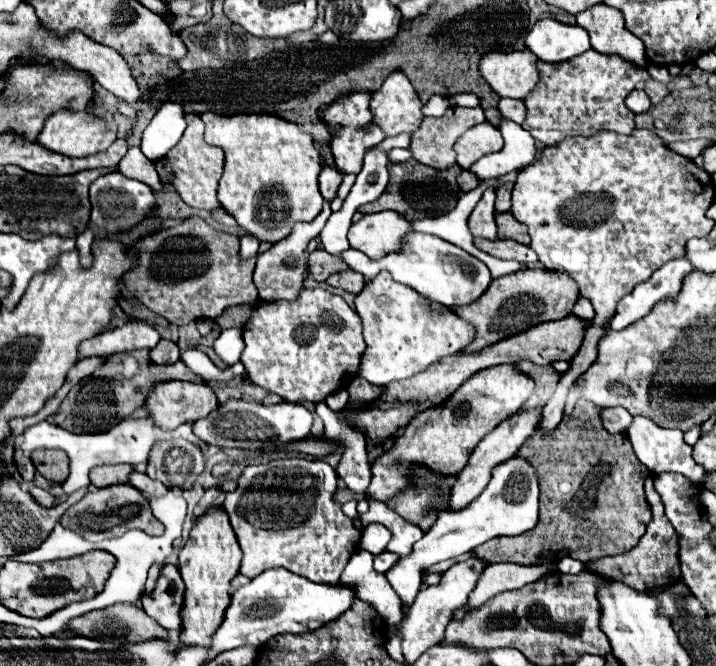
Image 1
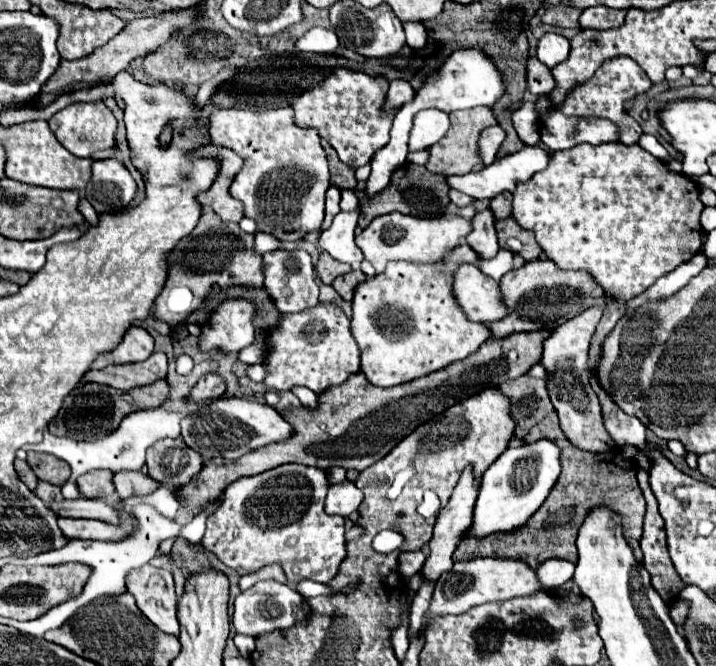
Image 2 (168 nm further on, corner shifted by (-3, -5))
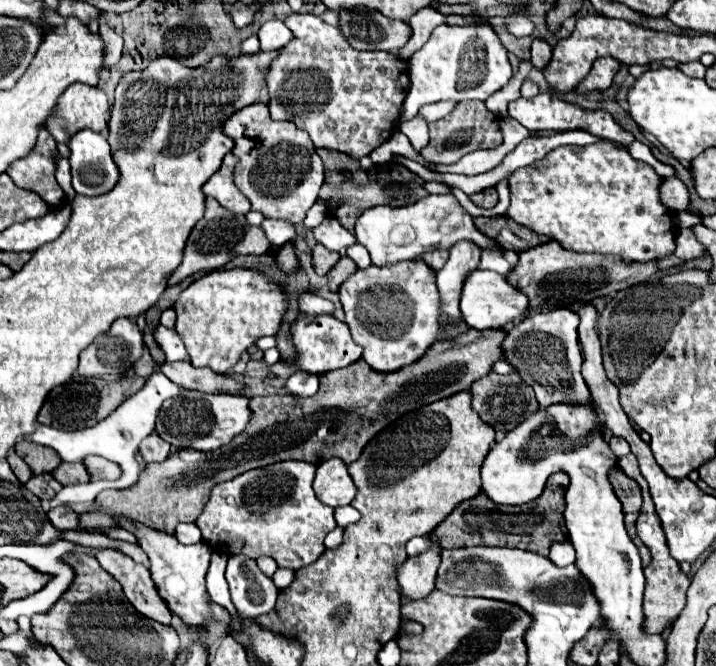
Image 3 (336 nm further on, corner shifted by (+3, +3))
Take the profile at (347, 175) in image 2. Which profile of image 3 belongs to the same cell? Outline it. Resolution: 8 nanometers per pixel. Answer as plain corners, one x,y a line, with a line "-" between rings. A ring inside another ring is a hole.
318,149
318,155
324,163
324,185
320,189
318,201
328,203
328,215
334,215
340,219
340,225
346,227
350,233
354,233
354,223
360,217
362,211
376,207
376,205
390,205
390,207
400,207
408,205
412,201
418,201
428,195
428,191
422,187
422,179
410,173
408,169
402,169
402,165
396,165
394,161
382,163
382,165
372,165
370,169
360,169
360,161
352,159
346,153
340,151
328,151
328,149
-
348,169
352,173
352,179
344,179
342,171

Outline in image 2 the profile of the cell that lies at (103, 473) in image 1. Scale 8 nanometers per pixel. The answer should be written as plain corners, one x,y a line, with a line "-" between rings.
90,471
78,479
78,489
88,499
98,497
112,497
116,493
112,471

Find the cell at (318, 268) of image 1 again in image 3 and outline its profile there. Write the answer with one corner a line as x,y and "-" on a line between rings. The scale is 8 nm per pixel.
320,243
312,251
312,265
314,265
314,271
318,275
326,275
336,265
338,259
340,259
340,255
336,251
330,251

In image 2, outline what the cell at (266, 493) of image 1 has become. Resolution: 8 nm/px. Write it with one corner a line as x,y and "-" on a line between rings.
298,463
242,477
224,489
222,505
206,521
202,543
238,575
278,563
290,585
304,579
330,583
346,557
346,539
344,519
324,513
328,489
326,471

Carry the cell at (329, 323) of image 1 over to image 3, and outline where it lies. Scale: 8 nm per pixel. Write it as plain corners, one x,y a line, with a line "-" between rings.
300,315
298,321
292,323
292,337
294,337
294,347
298,351
298,357
292,365
308,373
322,375
334,369
348,367
362,357
362,349
350,337
348,325
338,321
334,315
324,315
324,317
314,317
314,319

